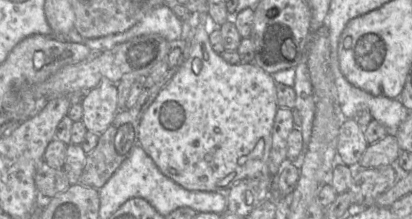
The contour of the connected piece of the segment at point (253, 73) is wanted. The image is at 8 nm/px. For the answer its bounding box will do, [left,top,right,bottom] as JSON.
[140,16,279,200]

